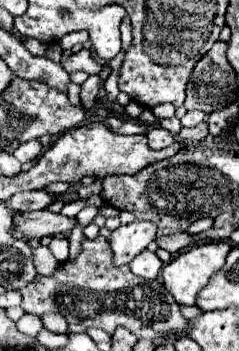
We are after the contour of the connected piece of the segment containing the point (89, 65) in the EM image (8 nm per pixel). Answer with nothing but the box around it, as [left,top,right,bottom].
[62,49,102,73]

